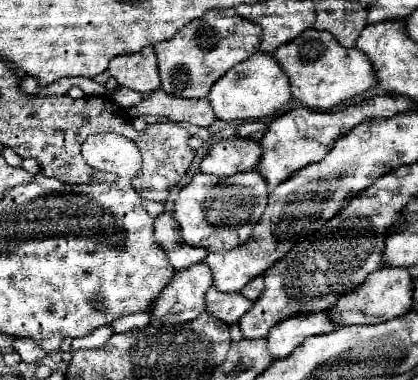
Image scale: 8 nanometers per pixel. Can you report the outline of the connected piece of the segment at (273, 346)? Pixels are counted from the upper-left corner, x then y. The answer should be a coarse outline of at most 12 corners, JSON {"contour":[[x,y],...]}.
{"contour":[[326,313],[284,319],[268,333],[274,359],[306,337],[332,333]]}

